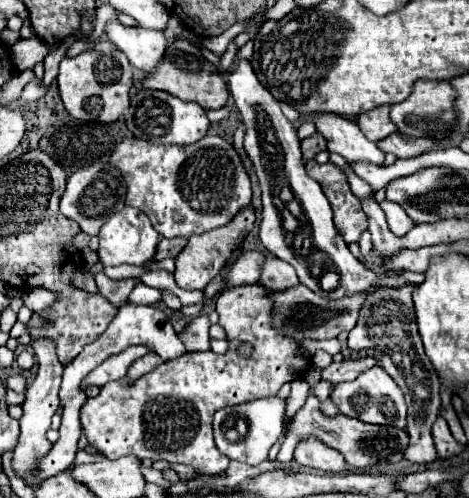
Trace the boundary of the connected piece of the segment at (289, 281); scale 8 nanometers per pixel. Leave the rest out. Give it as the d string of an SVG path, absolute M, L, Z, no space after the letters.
M270 256L264 264L260 284L266 286L268 290L284 290L290 286L298 286L300 280L296 276L296 270L288 262L282 262L280 258Z

